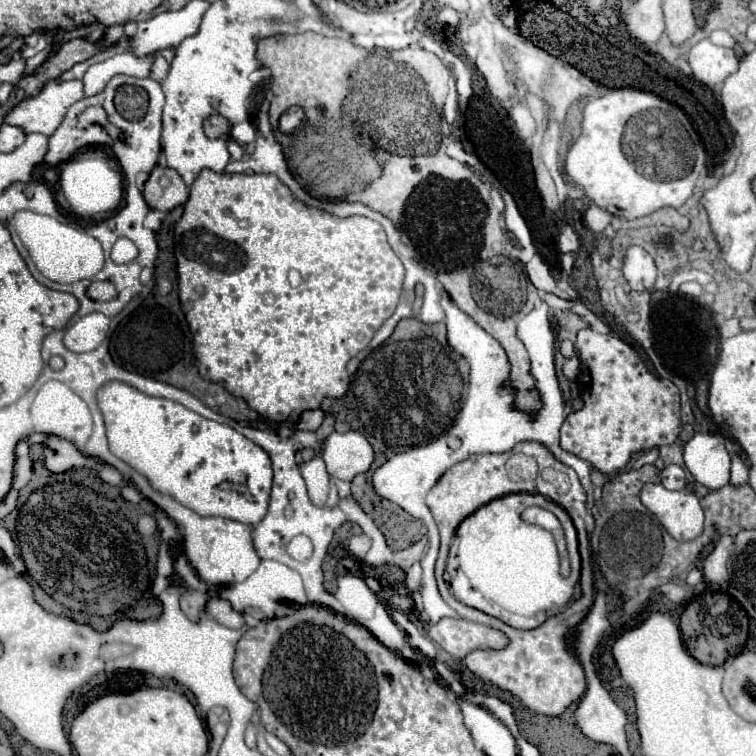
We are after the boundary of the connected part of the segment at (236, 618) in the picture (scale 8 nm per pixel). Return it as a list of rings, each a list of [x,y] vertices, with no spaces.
[[[209,597],[207,599],[207,605],[205,605],[205,611],[207,615],[211,615],[217,623],[229,627],[229,629],[241,629],[245,625],[245,619],[243,619],[243,613],[235,611],[231,607],[231,603],[223,597]]]

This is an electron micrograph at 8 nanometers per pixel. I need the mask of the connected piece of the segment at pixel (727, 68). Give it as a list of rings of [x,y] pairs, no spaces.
[[[701,39],[689,49],[689,65],[695,75],[705,85],[723,83],[731,73],[739,69],[739,59],[733,49],[713,45],[709,39]]]

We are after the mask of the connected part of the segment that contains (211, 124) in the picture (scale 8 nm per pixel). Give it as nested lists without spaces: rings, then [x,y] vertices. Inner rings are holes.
[[[215,113],[215,115],[211,115],[211,117],[207,117],[205,119],[205,135],[207,137],[211,137],[211,139],[219,139],[219,137],[229,137],[229,129],[231,129],[231,125],[229,125],[229,121],[225,119],[225,117],[221,117],[219,113]]]

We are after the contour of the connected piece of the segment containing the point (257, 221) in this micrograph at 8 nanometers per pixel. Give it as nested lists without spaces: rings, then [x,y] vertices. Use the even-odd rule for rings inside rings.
[[[203,169],[195,183],[191,185],[191,195],[189,201],[185,203],[183,217],[175,225],[175,243],[179,249],[175,249],[175,259],[177,259],[177,275],[179,275],[179,300],[185,319],[189,323],[191,335],[193,335],[193,349],[197,357],[197,369],[201,377],[223,383],[225,389],[247,401],[247,405],[257,411],[261,417],[271,419],[271,421],[283,421],[283,419],[297,419],[301,411],[305,409],[315,409],[325,397],[343,397],[347,387],[349,387],[349,373],[345,369],[347,361],[363,351],[377,329],[383,325],[385,319],[389,319],[397,307],[399,293],[401,293],[401,283],[403,283],[403,263],[399,257],[391,251],[385,231],[377,221],[371,221],[367,217],[355,215],[355,217],[335,217],[323,209],[317,207],[307,207],[305,203],[297,201],[293,191],[279,181],[277,175],[265,175],[265,173],[241,173],[241,175],[231,175],[231,173],[215,173],[211,169]],[[241,221],[247,221],[247,227],[241,227]],[[289,269],[299,269],[303,283],[293,289],[287,283],[287,271]]]

